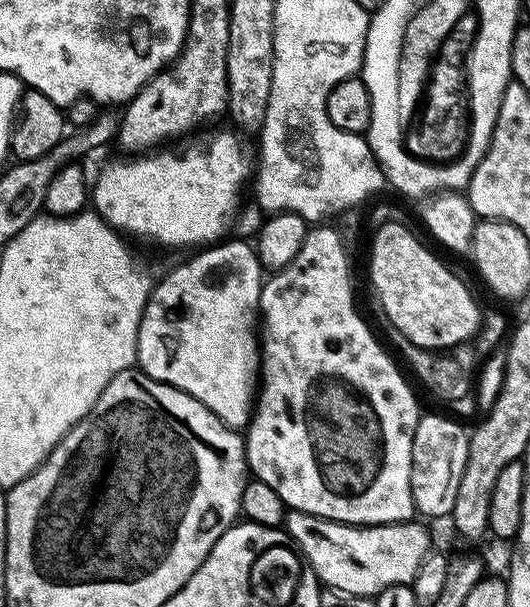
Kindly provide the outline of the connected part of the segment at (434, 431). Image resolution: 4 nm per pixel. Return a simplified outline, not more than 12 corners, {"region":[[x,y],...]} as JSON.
{"region":[[422,414],[411,449],[411,497],[452,516],[468,430]]}

